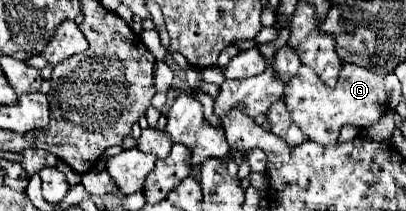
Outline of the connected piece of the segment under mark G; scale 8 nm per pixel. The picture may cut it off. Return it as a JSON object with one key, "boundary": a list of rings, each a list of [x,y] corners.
{"boundary":[[[346,63],[340,72],[334,89],[323,85],[313,69],[301,65],[297,75],[285,85],[283,103],[293,119],[293,123],[315,143],[329,145],[335,143],[343,125],[355,125],[357,129],[365,129],[375,125],[381,115],[385,113],[385,89],[383,89],[383,75],[361,69],[357,65]]]}

